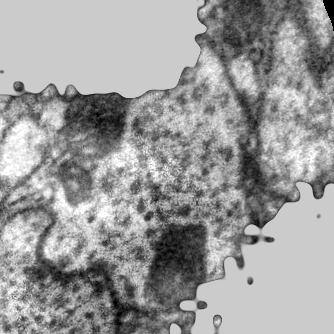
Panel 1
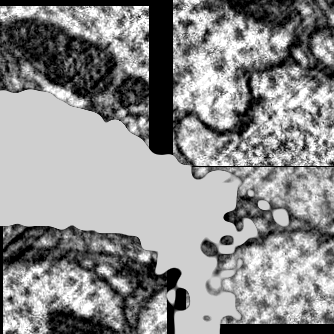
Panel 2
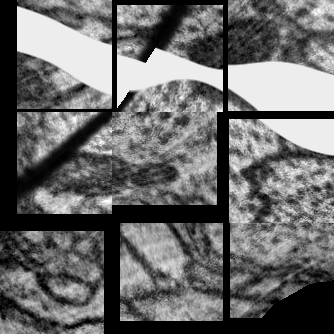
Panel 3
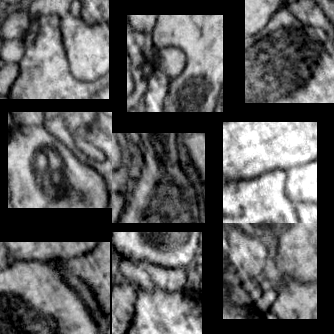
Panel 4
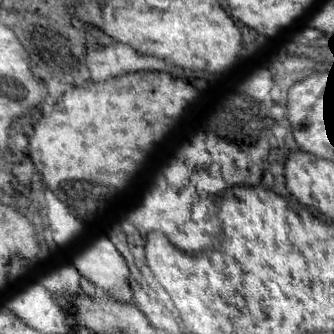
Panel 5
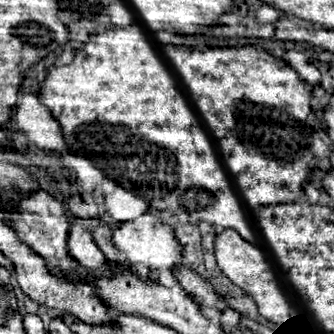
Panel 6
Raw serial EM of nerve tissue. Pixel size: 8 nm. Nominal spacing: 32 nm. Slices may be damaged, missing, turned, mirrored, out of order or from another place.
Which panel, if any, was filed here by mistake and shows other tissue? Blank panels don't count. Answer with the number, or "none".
4

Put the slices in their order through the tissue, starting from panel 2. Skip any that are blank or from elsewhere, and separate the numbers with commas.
2, 6, 1, 3, 5

